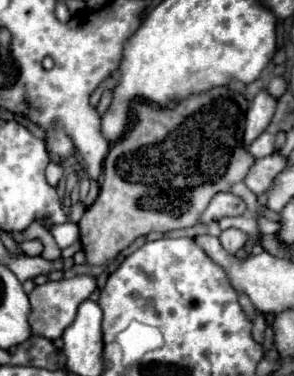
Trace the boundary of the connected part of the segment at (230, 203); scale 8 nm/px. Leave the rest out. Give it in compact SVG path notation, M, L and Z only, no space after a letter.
M218 193L210 201L208 209L204 211L200 223L210 223L228 215L232 217L232 215L244 215L244 213L246 213L246 203L240 197L236 197L234 193Z

